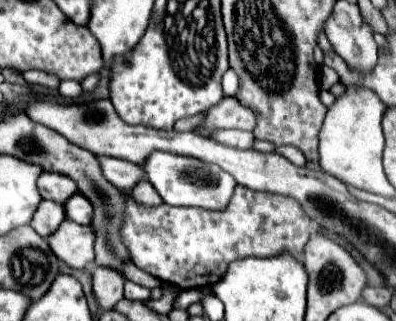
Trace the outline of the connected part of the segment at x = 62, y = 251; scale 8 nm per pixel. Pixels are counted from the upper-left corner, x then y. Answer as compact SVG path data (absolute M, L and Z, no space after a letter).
M64 220L60 230L48 238L52 252L72 268L90 268L94 264L94 228Z

